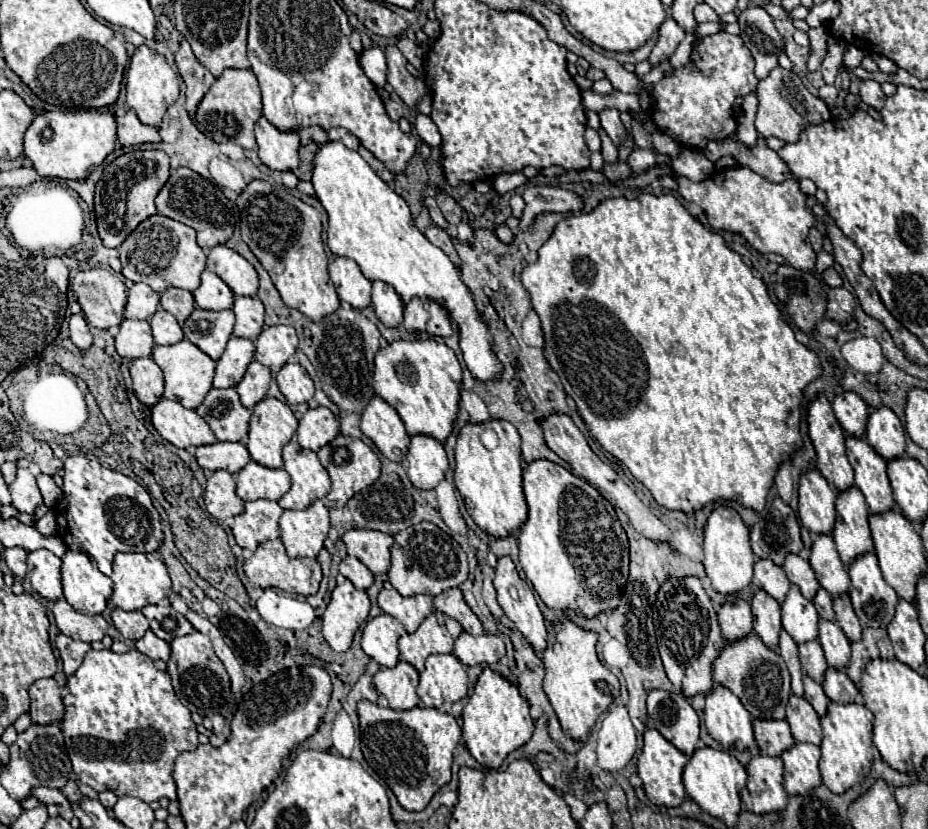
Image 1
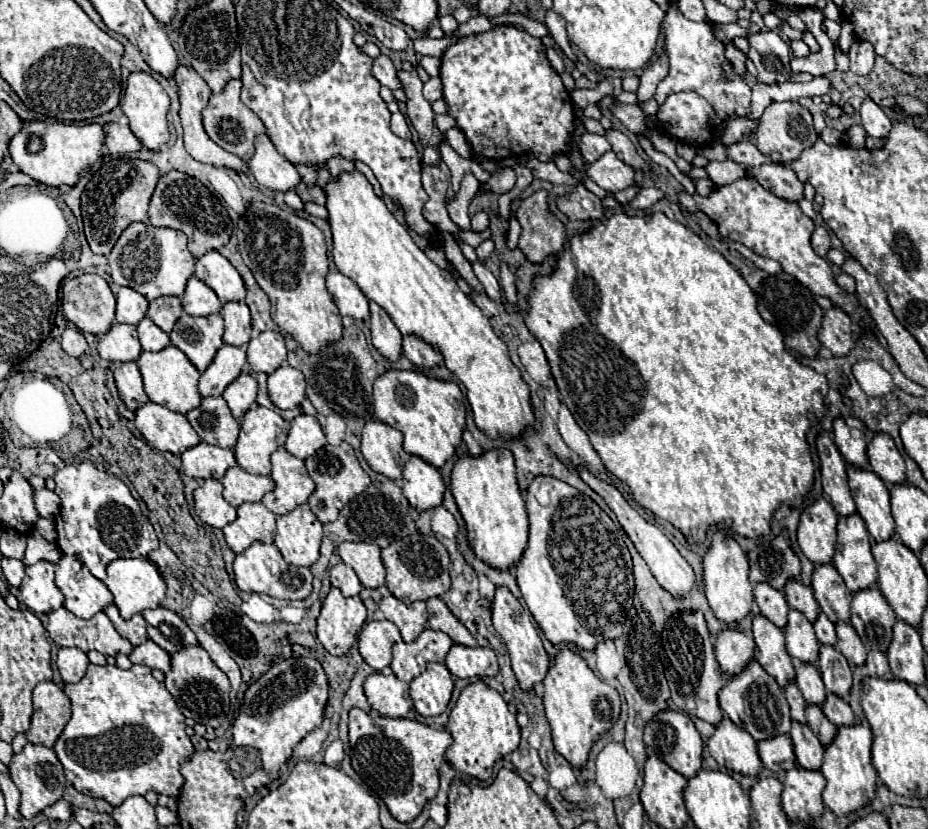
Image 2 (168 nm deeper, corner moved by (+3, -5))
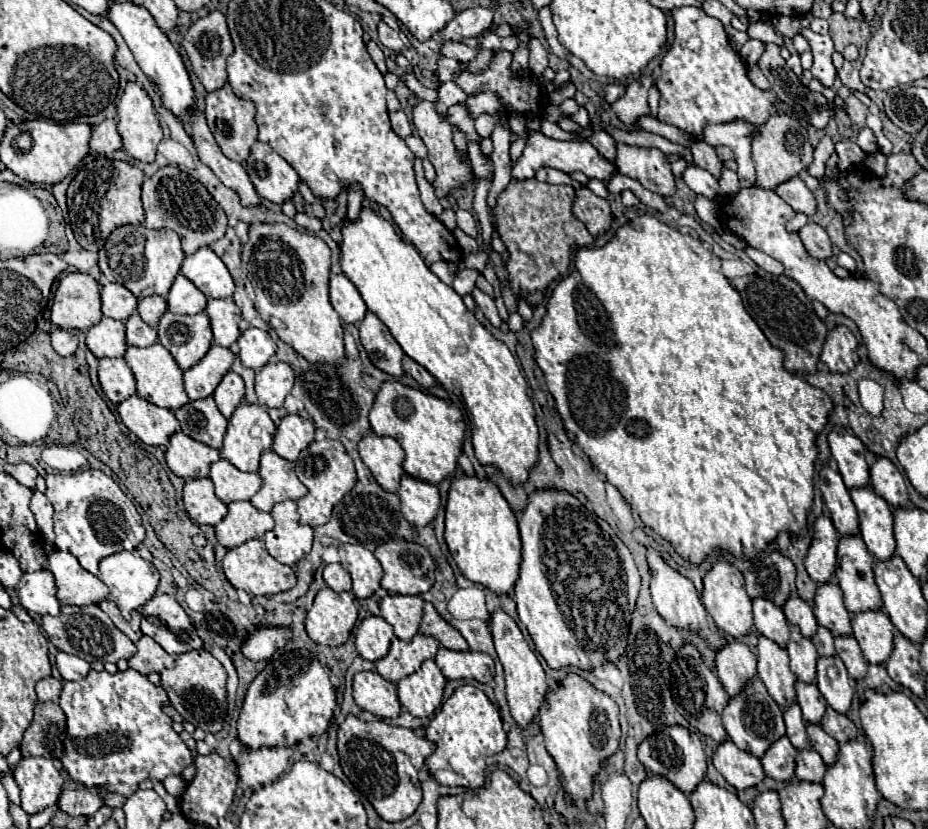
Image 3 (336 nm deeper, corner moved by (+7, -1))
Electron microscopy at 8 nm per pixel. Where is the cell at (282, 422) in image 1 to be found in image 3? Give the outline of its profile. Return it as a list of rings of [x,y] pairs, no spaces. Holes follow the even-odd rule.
[[[241,404],[229,418],[221,458],[243,472],[257,472],[259,456],[271,448],[275,432],[277,426],[263,406]]]

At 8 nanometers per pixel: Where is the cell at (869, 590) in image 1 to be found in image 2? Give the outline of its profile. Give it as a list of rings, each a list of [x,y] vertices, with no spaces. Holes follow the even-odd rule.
[[[867,588],[853,594],[851,626],[857,630],[867,650],[887,652],[893,636],[895,612],[879,592],[879,588]]]

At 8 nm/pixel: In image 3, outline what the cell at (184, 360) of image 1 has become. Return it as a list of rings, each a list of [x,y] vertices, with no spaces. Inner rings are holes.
[[[153,344],[149,348],[127,348],[125,360],[129,364],[129,368],[135,374],[137,380],[137,396],[145,398],[151,404],[157,404],[161,408],[167,410],[177,410],[183,404],[189,402],[189,396],[183,388],[183,370],[179,368],[179,364],[175,364],[175,358],[171,356],[171,352],[167,352],[167,348],[163,348],[163,344]]]

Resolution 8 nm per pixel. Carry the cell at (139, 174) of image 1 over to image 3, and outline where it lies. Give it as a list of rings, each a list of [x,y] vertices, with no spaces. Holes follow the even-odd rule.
[[[99,156],[89,166],[79,168],[79,174],[67,188],[67,206],[73,234],[85,250],[99,252],[107,236],[119,226],[143,224],[145,220],[141,204],[143,180],[145,174],[141,168],[123,160],[109,160],[105,156]]]

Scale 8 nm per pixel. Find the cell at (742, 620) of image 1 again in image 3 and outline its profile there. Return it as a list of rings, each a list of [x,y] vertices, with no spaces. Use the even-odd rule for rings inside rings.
[[[739,640],[727,642],[715,658],[717,666],[715,672],[719,676],[719,682],[727,690],[729,696],[735,696],[741,692],[745,682],[753,676],[757,676],[757,656],[751,652],[751,648]]]

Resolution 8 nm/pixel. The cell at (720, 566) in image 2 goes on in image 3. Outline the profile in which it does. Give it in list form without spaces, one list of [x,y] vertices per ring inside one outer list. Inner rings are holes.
[[[717,558],[717,562],[707,570],[703,576],[703,604],[709,612],[709,616],[715,620],[717,628],[731,634],[733,638],[741,638],[747,634],[753,626],[753,614],[751,614],[751,598],[747,596],[743,588],[743,574],[733,564],[729,564],[725,558]]]

